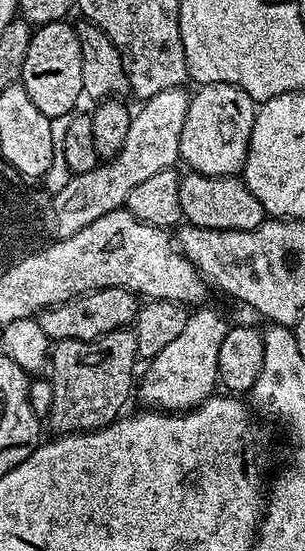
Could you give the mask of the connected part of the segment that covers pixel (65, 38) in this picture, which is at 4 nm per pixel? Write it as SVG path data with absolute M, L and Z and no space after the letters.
M69 22L45 23L37 28L28 45L28 57L24 57L24 69L22 70L22 88L32 97L36 109L44 113L50 119L61 115L70 115L75 110L78 98L83 98L82 74L82 50L78 40L77 30L69 27Z

